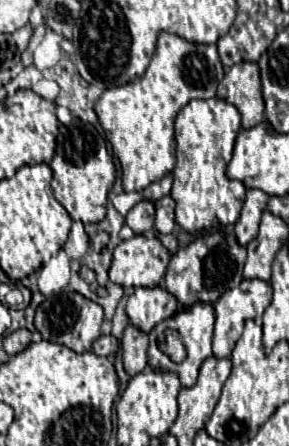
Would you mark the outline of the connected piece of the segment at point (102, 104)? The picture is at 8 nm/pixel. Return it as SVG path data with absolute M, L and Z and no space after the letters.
M161 33L157 51L145 75L123 87L107 89L95 105L101 127L121 163L125 191L143 191L175 167L173 123L177 113L193 99L211 99L223 79L217 45L189 43L177 35Z

